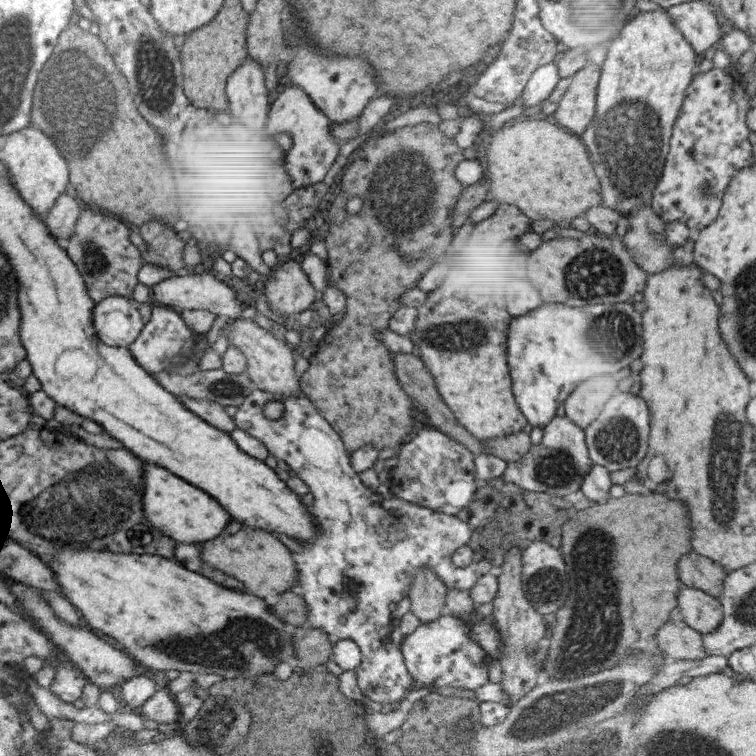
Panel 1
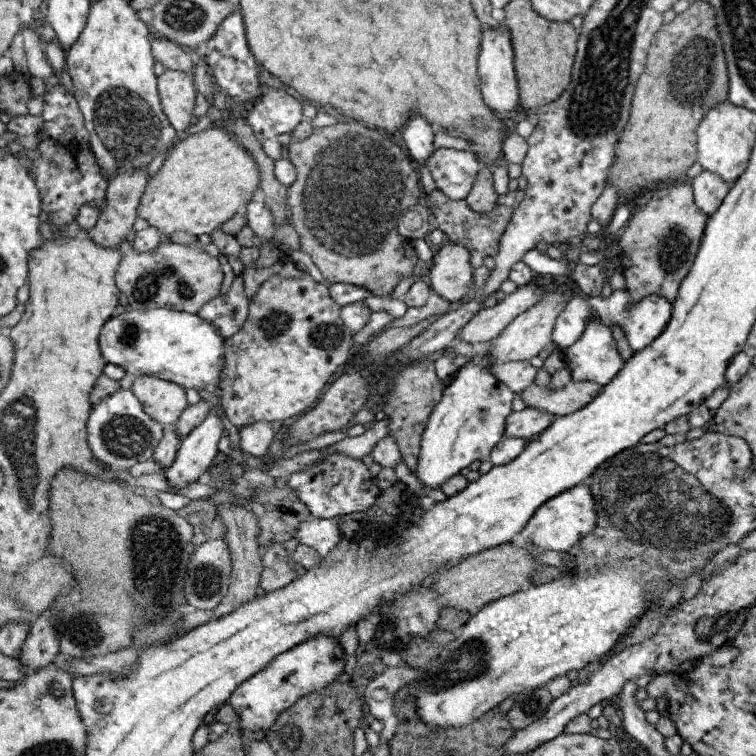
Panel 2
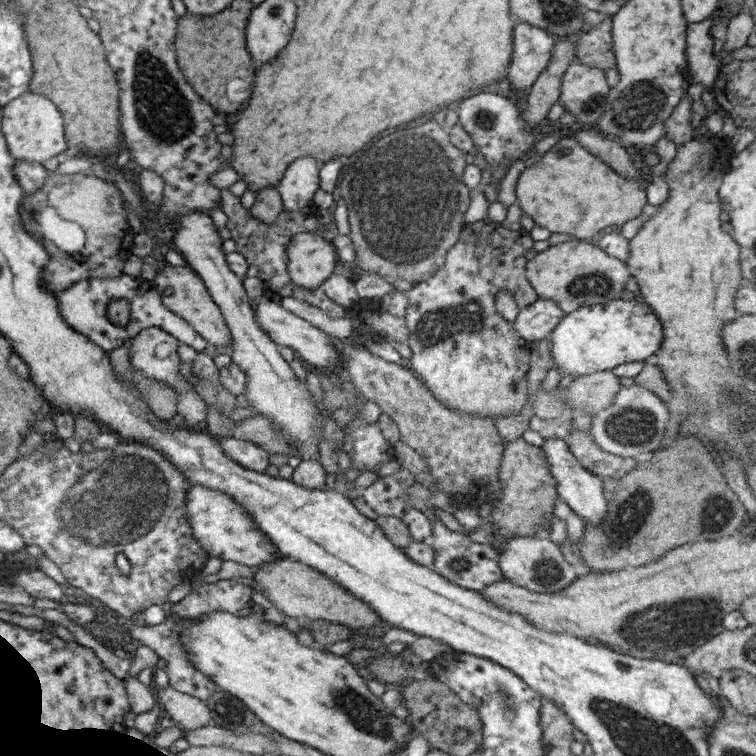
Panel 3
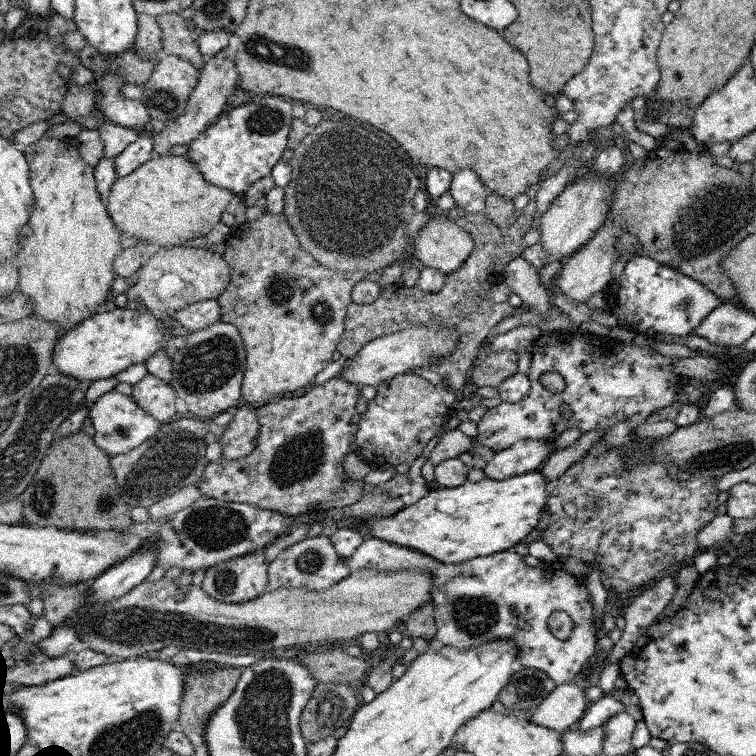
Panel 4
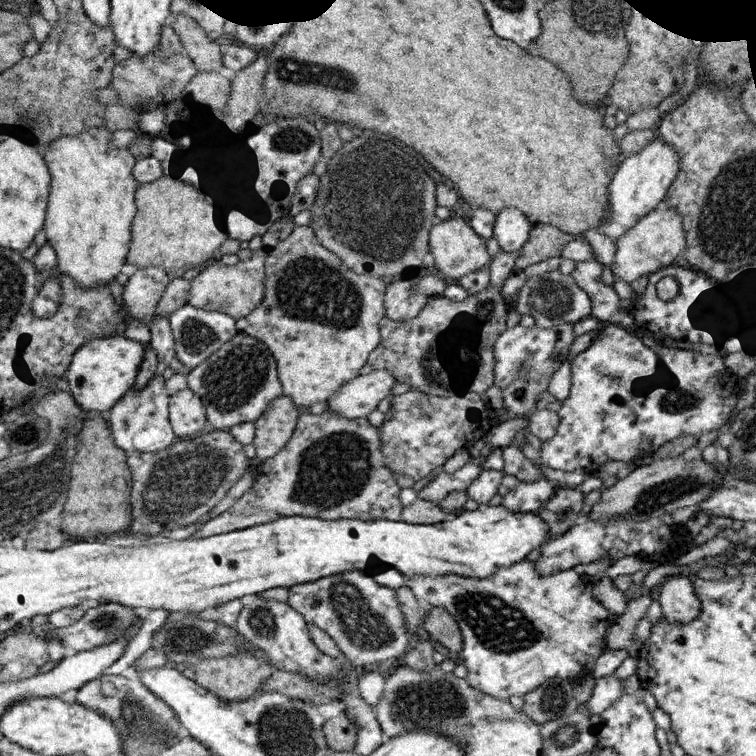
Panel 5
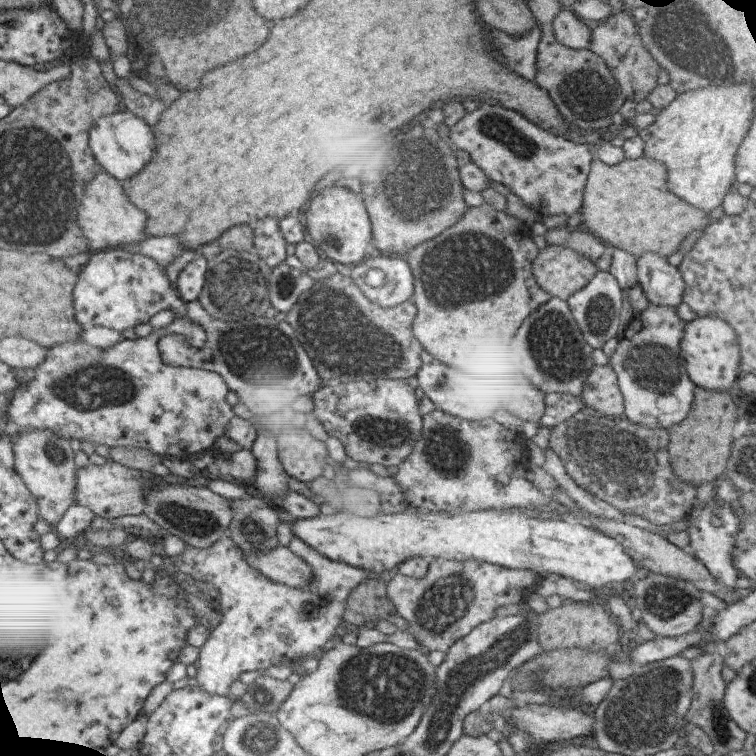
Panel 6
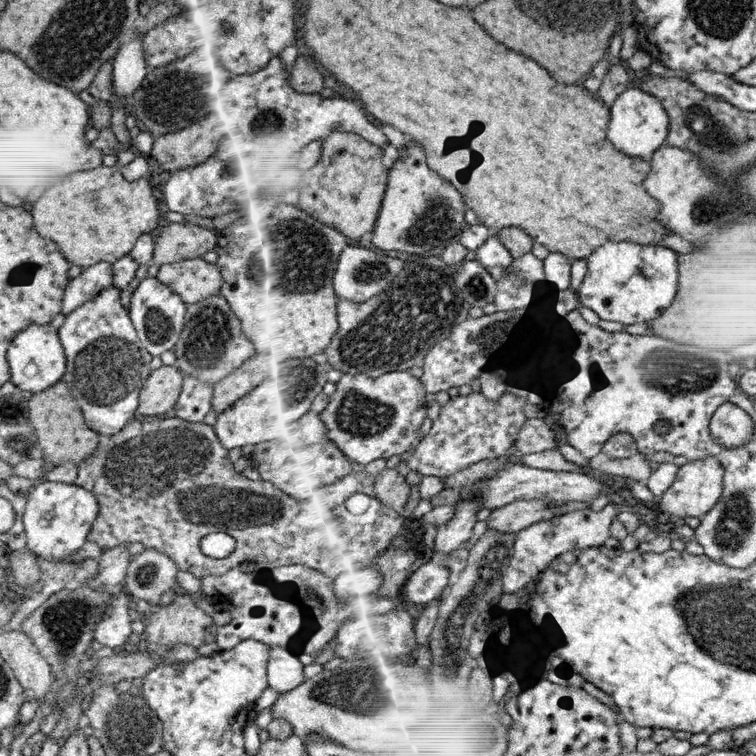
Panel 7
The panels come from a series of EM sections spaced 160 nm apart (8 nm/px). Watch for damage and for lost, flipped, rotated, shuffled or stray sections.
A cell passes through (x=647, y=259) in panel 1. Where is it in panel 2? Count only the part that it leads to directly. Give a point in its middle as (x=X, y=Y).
(x=125, y=191)

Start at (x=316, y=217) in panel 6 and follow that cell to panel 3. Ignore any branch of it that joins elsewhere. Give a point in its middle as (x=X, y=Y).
(x=312, y=256)

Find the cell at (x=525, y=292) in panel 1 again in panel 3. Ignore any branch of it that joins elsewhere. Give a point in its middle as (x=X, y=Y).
(x=534, y=322)

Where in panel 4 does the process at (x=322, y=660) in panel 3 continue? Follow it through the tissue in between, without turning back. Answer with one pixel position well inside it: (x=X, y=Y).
(x=414, y=720)

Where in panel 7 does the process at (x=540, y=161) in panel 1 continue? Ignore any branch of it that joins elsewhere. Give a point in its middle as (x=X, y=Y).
(x=97, y=216)

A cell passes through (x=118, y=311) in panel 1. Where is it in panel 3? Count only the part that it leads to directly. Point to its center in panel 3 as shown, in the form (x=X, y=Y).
(x=84, y=306)

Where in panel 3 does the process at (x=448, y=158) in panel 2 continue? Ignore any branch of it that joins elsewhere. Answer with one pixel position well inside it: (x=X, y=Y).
(x=300, y=184)

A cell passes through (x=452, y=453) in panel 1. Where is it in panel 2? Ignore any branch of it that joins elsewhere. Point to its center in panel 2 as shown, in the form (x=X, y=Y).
(x=338, y=485)

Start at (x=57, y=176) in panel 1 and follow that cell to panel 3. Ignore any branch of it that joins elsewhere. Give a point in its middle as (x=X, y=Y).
(x=34, y=130)

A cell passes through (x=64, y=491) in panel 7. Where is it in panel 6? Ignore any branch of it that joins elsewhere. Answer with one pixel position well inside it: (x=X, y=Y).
(x=711, y=527)

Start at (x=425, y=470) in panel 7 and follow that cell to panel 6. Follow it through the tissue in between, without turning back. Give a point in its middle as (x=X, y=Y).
(x=304, y=458)

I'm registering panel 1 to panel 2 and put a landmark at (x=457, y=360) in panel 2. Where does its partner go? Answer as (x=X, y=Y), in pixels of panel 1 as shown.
(x=296, y=360)

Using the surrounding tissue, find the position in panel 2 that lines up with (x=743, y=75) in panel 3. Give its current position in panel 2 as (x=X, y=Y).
(x=21, y=76)

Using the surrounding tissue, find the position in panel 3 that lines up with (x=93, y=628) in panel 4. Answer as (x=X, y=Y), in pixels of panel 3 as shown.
(x=676, y=626)

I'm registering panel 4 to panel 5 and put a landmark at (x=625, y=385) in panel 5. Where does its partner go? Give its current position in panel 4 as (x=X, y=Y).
(x=592, y=368)

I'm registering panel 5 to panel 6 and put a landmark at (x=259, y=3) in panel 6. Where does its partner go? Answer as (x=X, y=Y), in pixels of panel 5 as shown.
(x=521, y=13)

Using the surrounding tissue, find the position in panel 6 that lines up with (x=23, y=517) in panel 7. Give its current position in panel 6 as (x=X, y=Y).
(x=734, y=512)

